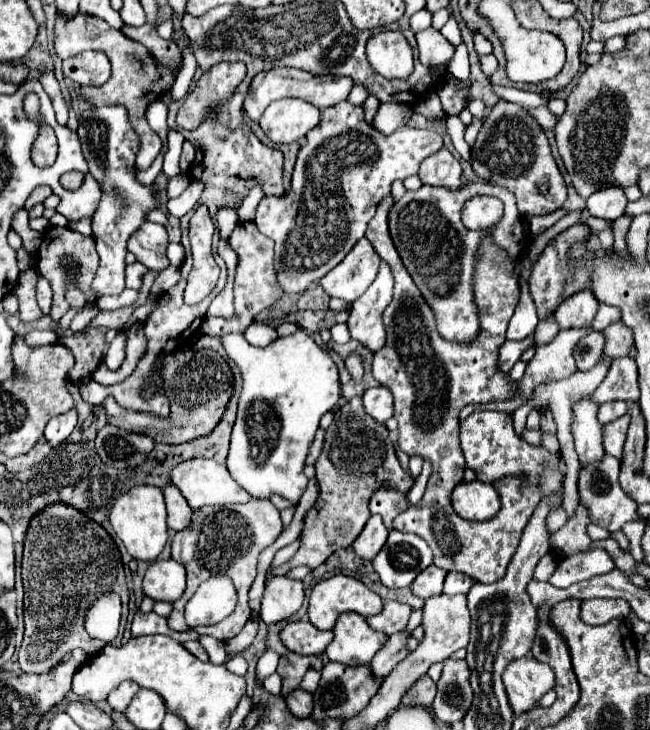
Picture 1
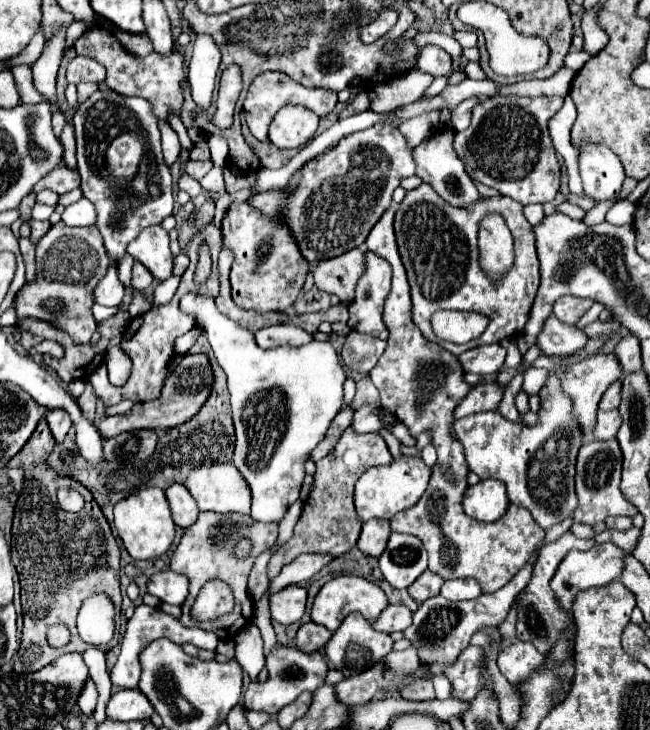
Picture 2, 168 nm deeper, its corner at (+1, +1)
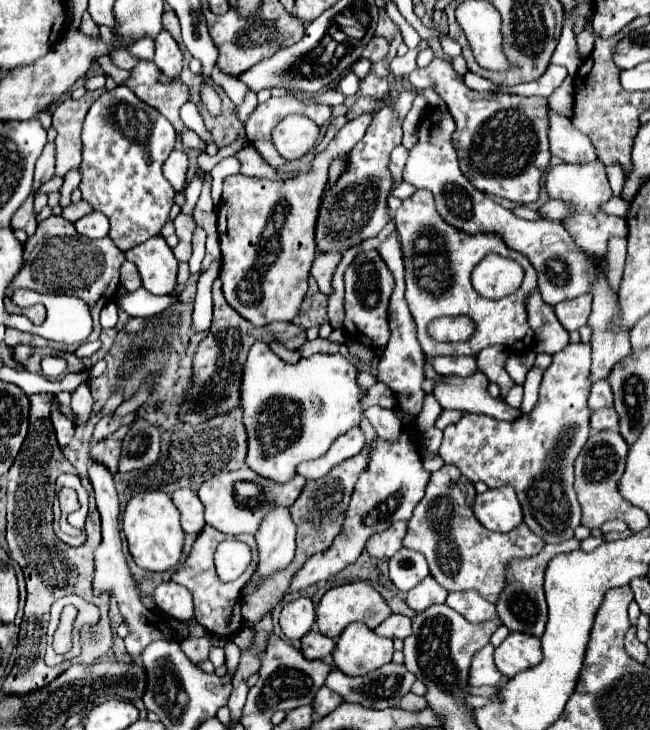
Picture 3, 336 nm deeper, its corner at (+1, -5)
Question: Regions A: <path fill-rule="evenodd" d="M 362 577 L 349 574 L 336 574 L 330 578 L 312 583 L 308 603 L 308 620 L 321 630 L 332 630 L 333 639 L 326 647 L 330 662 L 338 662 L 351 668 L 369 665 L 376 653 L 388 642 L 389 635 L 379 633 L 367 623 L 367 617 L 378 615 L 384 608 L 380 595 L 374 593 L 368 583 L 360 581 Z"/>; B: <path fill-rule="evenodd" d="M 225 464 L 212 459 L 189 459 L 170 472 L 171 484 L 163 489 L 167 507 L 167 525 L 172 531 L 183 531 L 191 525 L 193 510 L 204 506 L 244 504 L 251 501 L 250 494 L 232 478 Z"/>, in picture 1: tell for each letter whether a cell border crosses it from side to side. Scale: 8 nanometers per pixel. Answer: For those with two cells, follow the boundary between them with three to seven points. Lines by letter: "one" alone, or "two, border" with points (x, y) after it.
A: two, border (366, 618), (357, 612), (347, 611), (337, 617), (331, 629)
B: two, border (171, 484), (175, 486), (193, 509)

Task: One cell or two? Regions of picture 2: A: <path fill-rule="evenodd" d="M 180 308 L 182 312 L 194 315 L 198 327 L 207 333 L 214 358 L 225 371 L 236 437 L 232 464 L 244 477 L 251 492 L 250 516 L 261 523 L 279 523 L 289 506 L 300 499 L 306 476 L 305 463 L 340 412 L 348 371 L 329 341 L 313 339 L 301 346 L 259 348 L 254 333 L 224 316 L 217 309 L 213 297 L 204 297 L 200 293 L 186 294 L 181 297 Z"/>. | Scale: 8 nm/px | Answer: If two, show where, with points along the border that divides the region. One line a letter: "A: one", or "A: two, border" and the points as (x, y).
A: one

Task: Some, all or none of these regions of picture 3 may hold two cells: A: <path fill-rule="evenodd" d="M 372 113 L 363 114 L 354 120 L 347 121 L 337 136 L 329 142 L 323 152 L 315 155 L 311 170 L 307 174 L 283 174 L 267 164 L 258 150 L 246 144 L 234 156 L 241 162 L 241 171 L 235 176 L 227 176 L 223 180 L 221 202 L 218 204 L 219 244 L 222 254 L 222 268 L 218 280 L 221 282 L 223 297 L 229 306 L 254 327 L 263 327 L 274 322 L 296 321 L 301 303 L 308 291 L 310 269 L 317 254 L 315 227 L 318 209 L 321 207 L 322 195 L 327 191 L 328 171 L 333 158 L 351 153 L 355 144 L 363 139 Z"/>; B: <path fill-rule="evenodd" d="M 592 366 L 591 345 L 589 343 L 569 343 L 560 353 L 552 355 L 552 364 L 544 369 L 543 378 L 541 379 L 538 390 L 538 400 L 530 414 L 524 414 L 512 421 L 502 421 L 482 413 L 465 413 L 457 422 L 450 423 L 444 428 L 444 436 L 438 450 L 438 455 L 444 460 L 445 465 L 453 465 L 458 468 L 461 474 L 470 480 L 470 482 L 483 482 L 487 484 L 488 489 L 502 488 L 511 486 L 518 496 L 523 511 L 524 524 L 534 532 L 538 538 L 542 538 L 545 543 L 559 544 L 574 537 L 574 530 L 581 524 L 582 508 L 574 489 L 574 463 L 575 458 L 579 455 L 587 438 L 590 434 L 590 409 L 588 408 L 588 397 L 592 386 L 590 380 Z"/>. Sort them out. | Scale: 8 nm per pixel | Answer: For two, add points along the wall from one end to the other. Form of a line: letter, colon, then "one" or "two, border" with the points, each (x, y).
A: two, border (240, 173), (280, 179), (292, 177), (295, 174)
B: one

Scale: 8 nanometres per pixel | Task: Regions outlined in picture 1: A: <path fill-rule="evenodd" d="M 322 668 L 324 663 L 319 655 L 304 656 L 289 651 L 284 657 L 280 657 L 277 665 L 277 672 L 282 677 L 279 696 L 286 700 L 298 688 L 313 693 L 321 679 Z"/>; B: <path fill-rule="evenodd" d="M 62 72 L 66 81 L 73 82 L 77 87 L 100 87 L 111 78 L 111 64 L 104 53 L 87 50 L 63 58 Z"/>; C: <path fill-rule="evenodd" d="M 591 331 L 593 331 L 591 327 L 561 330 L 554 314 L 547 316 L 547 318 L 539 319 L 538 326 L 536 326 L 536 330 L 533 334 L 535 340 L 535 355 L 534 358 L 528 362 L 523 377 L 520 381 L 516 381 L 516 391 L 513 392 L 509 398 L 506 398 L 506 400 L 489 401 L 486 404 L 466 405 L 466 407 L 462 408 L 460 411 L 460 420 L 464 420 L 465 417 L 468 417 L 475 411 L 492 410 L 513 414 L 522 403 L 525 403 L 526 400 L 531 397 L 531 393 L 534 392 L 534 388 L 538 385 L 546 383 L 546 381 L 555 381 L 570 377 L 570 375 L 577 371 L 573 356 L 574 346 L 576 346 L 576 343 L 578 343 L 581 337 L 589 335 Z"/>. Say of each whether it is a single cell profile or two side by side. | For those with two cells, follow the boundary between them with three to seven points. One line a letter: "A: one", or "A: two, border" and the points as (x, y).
A: two, border (320, 671), (310, 669), (301, 678), (300, 687)
B: one
C: two, border (560, 329), (553, 339), (535, 346)

